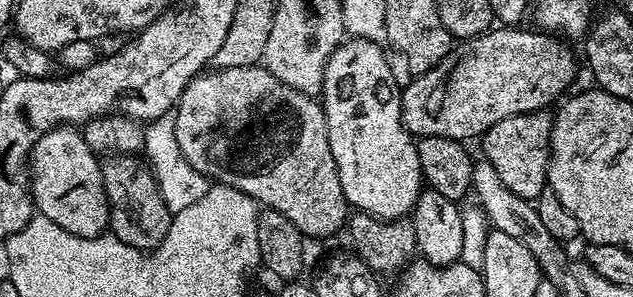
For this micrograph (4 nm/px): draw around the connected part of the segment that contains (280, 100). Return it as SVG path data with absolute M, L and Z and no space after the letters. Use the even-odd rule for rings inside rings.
M257 63L250 67L226 67L225 69L213 68L211 71L205 71L199 77L195 77L193 81L187 85L182 91L180 100L174 106L174 114L176 116L176 131L178 145L181 147L181 154L184 160L194 167L206 178L211 178L213 182L221 185L229 185L235 189L240 189L246 195L250 195L261 206L278 211L282 215L286 215L286 219L290 219L290 223L294 223L294 227L298 227L298 231L304 234L305 238L312 237L332 237L336 232L345 228L346 222L350 216L350 206L346 195L342 195L342 183L338 179L338 167L334 163L334 155L330 155L330 139L326 131L326 119L324 118L324 110L319 100L313 99L307 93L299 93L296 89L291 89L286 83L282 83L278 79L274 79L274 75L270 75L270 71L265 69L263 64ZM276 121L280 121L280 137L284 141L292 141L292 146L275 161L274 158L268 157L260 166L257 167L254 162L248 158L248 152L251 149L272 149L276 145Z

